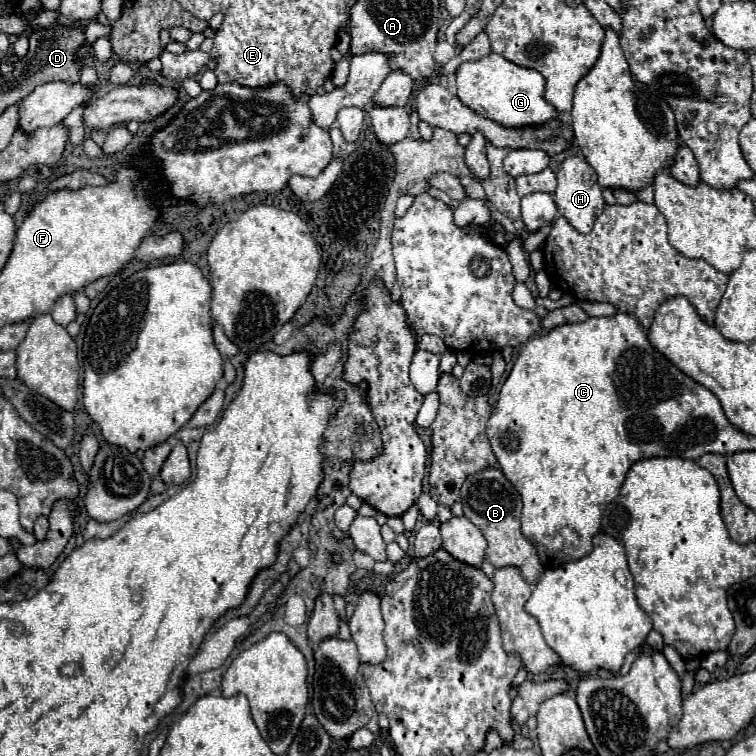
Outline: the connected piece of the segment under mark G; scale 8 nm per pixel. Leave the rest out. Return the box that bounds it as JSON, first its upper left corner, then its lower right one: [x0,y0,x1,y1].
[456,54,558,128]

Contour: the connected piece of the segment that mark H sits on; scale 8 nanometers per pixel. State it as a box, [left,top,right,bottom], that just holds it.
[554,156,604,234]

